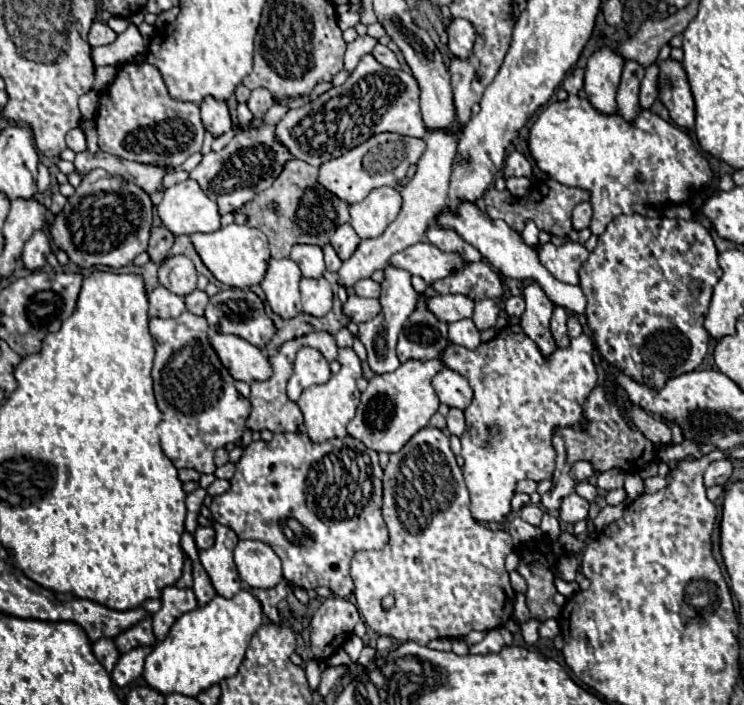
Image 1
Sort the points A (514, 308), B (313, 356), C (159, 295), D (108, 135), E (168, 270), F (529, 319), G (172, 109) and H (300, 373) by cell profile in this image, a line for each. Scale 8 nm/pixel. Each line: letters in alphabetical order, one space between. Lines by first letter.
A
B H
C
D G
E
F

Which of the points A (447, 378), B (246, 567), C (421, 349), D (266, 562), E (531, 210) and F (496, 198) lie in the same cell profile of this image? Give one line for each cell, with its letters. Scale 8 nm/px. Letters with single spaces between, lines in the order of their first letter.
A
B D
C
E F

